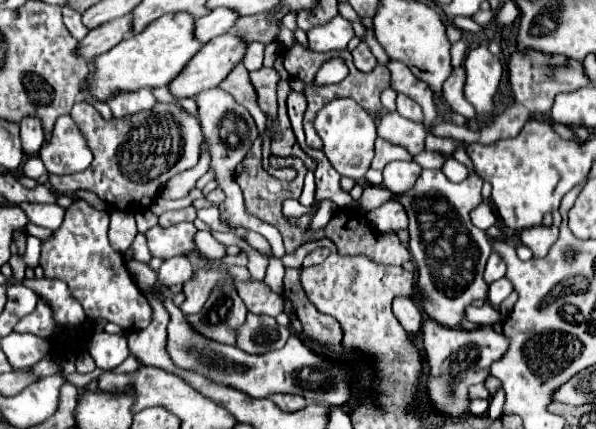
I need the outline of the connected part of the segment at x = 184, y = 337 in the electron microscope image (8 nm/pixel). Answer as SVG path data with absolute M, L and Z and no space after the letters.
M164 298L166 310L170 312L170 324L168 324L168 354L172 362L190 372L198 372L200 376L206 376L208 380L214 380L216 384L226 384L228 388L240 390L252 398L266 398L276 392L284 394L300 394L308 402L326 402L334 406L342 406L350 402L352 396L352 370L344 364L332 364L326 358L316 356L310 352L302 340L292 334L284 348L272 350L260 356L252 356L242 352L236 346L218 344L214 340L206 340L204 336L198 336L190 324L186 324L186 314L174 306L172 298Z

